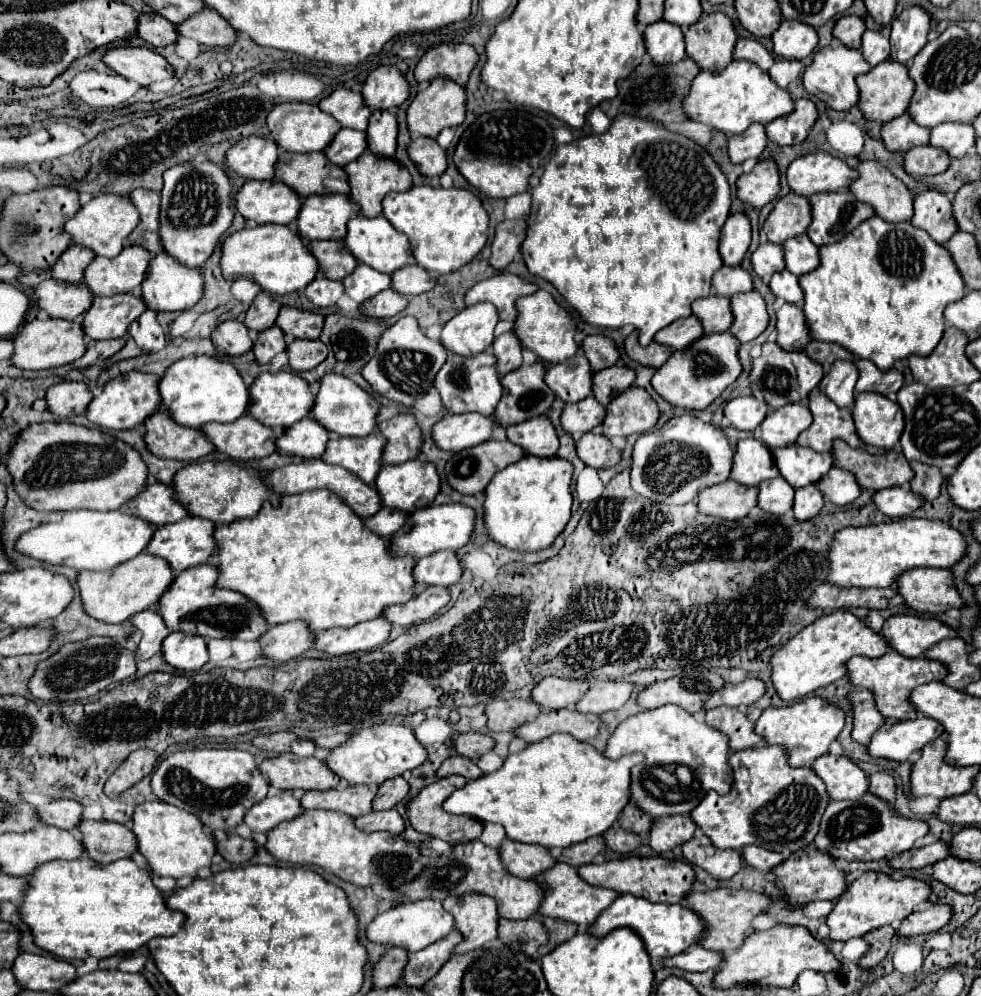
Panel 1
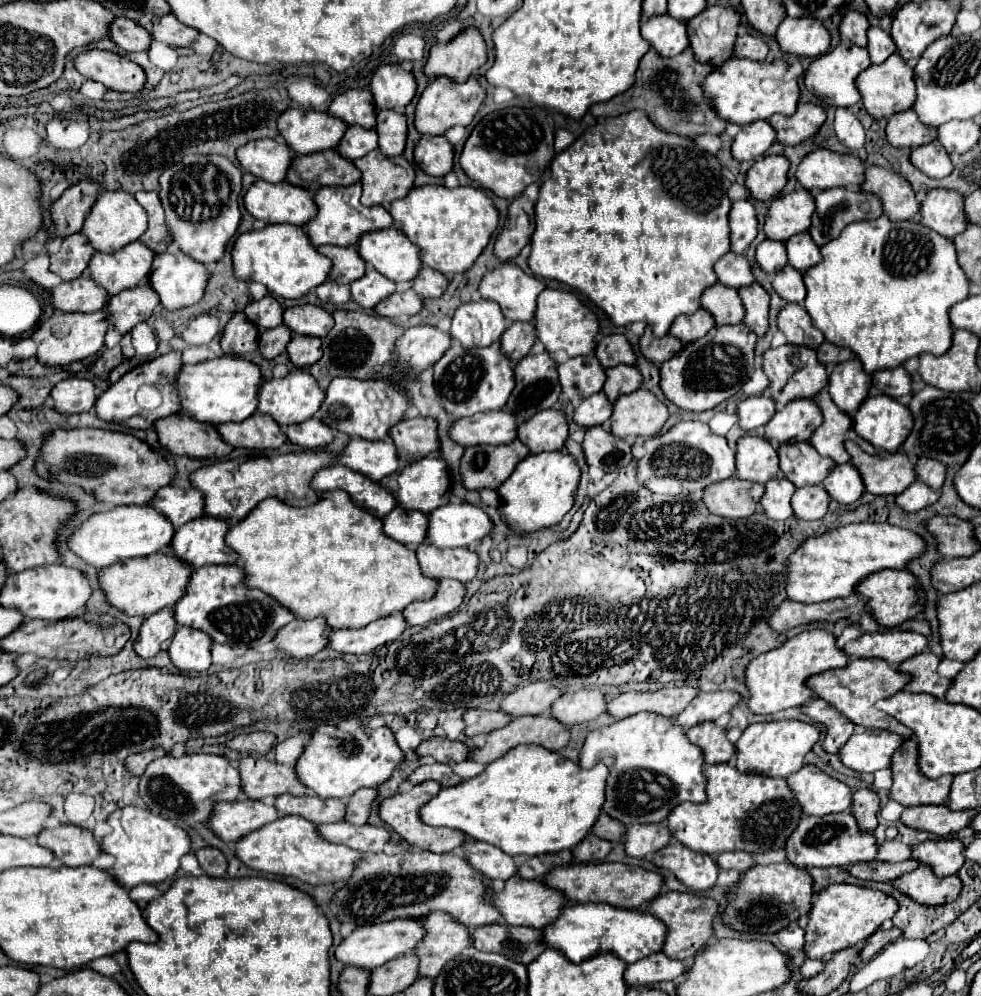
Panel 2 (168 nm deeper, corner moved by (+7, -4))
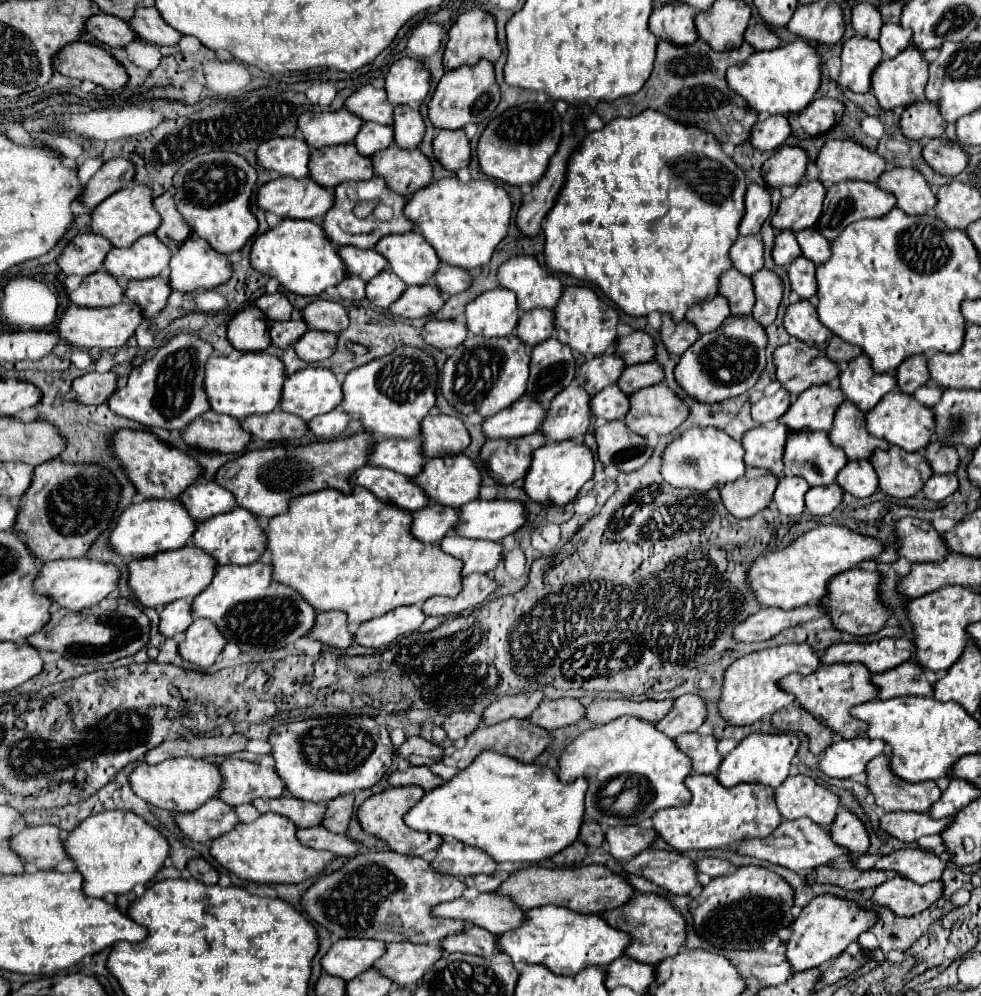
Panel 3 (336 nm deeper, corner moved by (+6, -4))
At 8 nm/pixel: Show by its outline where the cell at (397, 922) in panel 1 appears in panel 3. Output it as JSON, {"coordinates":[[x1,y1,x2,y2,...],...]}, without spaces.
{"coordinates":[[338,940,330,946,330,950,320,960,322,968,330,976,338,976,342,980,352,980,354,976,366,972,378,956,382,956,384,944,378,940]]}

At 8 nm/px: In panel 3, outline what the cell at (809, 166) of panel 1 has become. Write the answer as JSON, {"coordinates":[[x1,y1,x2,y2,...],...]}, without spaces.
{"coordinates":[[828,140,816,164,820,168,820,182,826,188,844,180,876,182,886,170,882,156,854,140]]}

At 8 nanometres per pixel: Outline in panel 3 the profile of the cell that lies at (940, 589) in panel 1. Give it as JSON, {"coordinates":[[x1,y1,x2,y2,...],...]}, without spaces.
{"coordinates":[[852,568,830,578,826,586,828,592,820,600,820,604,826,608,826,614,830,616,832,626,836,630,848,632,852,636,868,636,884,626,884,622,892,616,892,610,878,600,878,582,880,582,878,572,868,572,862,568]]}

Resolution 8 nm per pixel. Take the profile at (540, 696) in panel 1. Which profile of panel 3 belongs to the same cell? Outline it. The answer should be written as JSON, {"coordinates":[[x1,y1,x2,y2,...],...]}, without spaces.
{"coordinates":[[540,690,518,694,518,696,504,696,504,698,492,702,482,712,482,720,486,726,492,726,492,724,498,724,498,722,508,720,508,718,530,718,534,708,542,700,544,700,544,694]]}

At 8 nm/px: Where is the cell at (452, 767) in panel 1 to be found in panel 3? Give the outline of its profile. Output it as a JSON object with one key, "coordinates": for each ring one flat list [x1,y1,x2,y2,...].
{"coordinates":[[410,766,408,770,394,770,388,778,390,786,420,786,424,792,438,788,440,784,444,784,442,778,434,776,426,766]]}

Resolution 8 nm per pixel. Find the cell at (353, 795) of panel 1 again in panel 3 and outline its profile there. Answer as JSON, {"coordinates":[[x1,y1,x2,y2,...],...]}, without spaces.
{"coordinates":[[280,796,280,798,274,798,274,800,254,800,252,804,256,806,256,810,258,810,260,814,276,812,276,814,280,814,280,816,290,818,296,828,320,826,320,822,322,822,322,812,326,810,324,804,294,800,292,796]]}

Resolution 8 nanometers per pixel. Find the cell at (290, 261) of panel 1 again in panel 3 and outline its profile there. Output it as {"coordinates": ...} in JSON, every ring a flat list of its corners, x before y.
{"coordinates":[[284,220,280,226,260,234,252,244,250,258,252,258,252,266,260,274,278,278,280,284,288,292,294,292,294,294,300,294,300,296,318,296,328,286,336,286,346,278,346,264,342,262,342,258,338,254,338,248,330,242,324,228,320,224,316,224,316,222,310,222,310,220]]}

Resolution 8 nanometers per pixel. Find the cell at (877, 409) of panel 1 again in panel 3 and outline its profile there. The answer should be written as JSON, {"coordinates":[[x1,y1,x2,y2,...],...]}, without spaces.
{"coordinates":[[898,390,886,394,868,414,866,414,866,422,868,422,868,432,888,440,894,446,904,448,906,452,918,452,922,448,928,446,932,434,934,434,934,412,932,408,920,404,914,396,910,394,902,394]]}

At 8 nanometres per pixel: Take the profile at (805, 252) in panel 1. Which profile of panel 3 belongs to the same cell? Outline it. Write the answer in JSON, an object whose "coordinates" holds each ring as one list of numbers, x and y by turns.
{"coordinates":[[806,228,796,234,802,254,814,264,822,264,830,258,830,242,818,232,818,228]]}

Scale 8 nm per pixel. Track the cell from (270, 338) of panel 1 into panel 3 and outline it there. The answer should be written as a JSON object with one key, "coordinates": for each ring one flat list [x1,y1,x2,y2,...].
{"coordinates":[[292,318,286,322,274,322,270,328,270,338,272,344,278,348,288,348,292,344,296,344,296,340,300,340,300,336,308,330,308,326,304,324,304,320,300,318]]}

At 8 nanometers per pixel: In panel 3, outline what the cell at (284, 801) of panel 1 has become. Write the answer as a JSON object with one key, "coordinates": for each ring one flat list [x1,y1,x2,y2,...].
{"coordinates":[[210,798,194,812,178,812,174,816,176,826,184,836,204,844,210,844,216,836,230,832,230,828,234,828,240,822,234,808,216,798]]}

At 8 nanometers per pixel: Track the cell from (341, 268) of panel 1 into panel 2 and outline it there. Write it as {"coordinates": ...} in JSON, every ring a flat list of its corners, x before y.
{"coordinates":[[319,246,317,250,333,262,327,280,349,284,351,280,357,280,365,274,365,262,357,256,355,246]]}

